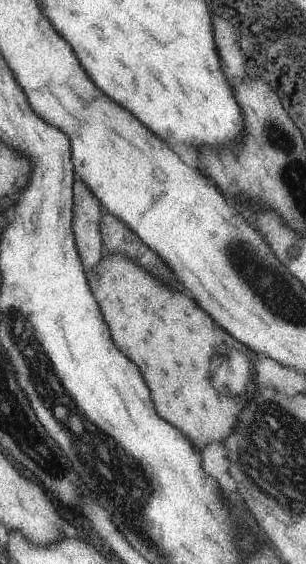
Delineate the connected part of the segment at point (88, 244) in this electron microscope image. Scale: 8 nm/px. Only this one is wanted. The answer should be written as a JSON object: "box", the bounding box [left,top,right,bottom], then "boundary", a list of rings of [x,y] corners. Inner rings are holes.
{"box":[72,181,256,449],"boundary":[[[80,181],[74,183],[73,211],[74,221],[72,227],[74,227],[76,249],[80,259],[82,259],[84,271],[92,269],[88,273],[92,295],[96,297],[96,301],[100,305],[102,317],[104,317],[104,321],[106,321],[106,325],[112,333],[112,341],[116,343],[116,347],[124,355],[128,355],[140,367],[142,377],[144,377],[146,385],[150,387],[150,395],[152,395],[156,413],[164,421],[168,421],[170,425],[176,425],[198,449],[210,445],[210,441],[224,443],[224,439],[236,427],[236,419],[240,415],[240,409],[244,409],[244,405],[240,401],[234,401],[234,399],[228,399],[228,397],[240,397],[244,401],[250,401],[254,391],[256,391],[254,363],[248,357],[248,355],[252,355],[252,351],[242,343],[238,343],[238,349],[240,349],[238,351],[236,349],[236,339],[230,337],[224,329],[220,329],[192,299],[184,297],[182,293],[172,293],[158,279],[144,273],[140,267],[136,267],[124,255],[105,253],[100,233],[102,207],[100,207],[98,199],[92,195],[92,191]],[[220,345],[226,347],[224,353],[216,353]]]}

